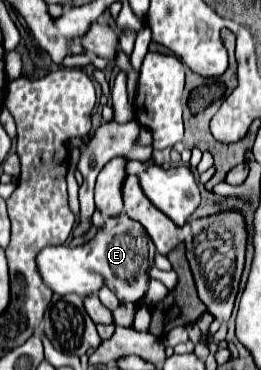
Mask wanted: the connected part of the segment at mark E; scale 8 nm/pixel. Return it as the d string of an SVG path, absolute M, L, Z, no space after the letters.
M121 214L119 218L109 218L107 224L97 232L97 236L77 248L71 246L47 246L43 248L35 262L41 280L55 292L55 294L69 294L75 292L81 298L93 292L99 292L103 284L107 284L119 298L121 304L127 302L139 302L145 296L147 282L149 282L149 270L153 266L153 252L151 238L147 238L147 232L139 222L131 222L127 214Z

